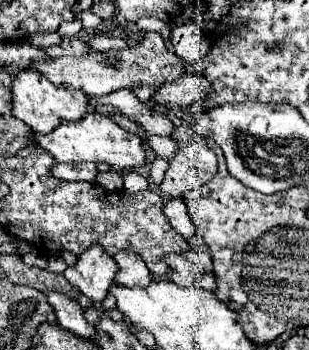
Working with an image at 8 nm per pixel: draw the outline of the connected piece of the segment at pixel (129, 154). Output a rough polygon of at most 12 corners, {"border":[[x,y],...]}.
{"border":[[102,113],[62,121],[32,141],[58,163],[126,171],[144,163],[142,137]]}

